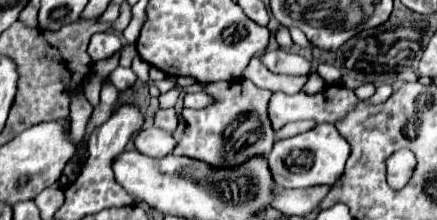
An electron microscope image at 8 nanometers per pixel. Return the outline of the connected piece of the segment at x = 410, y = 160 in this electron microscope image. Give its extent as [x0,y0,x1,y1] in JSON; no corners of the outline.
[388,150,416,190]

